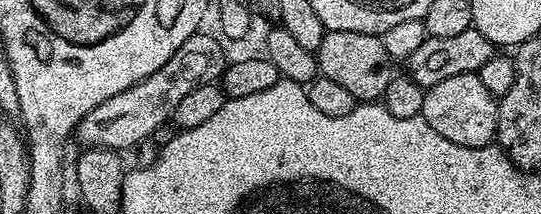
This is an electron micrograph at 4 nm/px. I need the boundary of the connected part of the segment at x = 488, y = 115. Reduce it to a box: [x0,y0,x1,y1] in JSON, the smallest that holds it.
[422,73,498,146]

